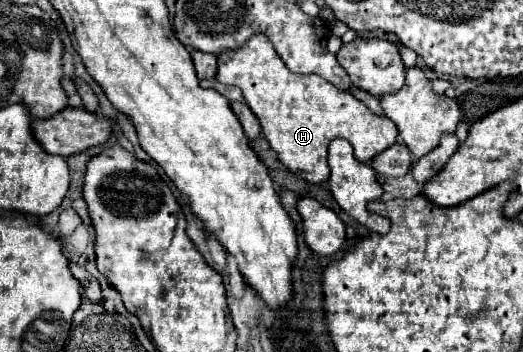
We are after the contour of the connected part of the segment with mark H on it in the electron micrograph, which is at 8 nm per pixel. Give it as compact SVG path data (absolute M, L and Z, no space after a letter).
M262 33L254 35L240 49L218 55L216 79L224 85L242 89L248 107L260 119L262 133L278 153L278 159L292 173L314 185L328 181L330 167L326 151L332 139L348 139L354 147L356 159L362 163L370 163L398 139L398 127L388 117L374 115L350 91L340 91L316 75L302 77L288 71L280 55L276 55L270 39Z

